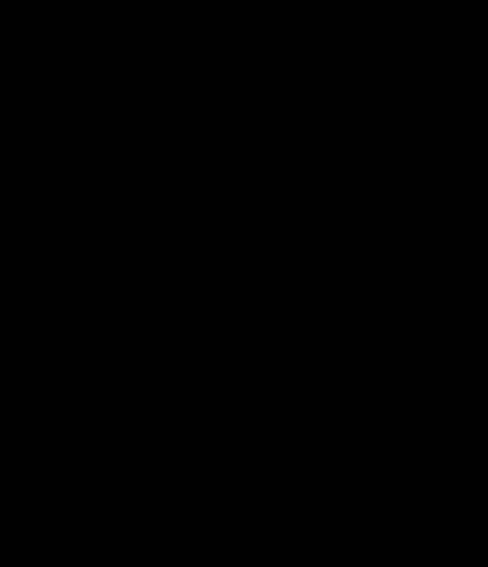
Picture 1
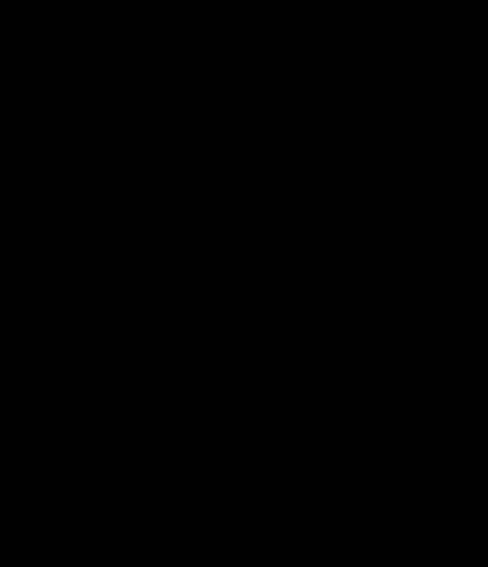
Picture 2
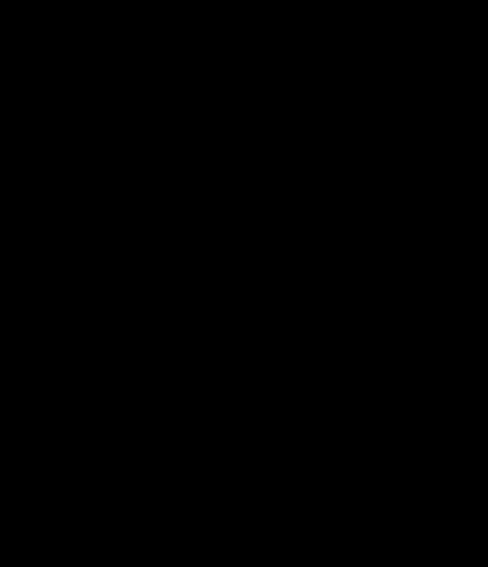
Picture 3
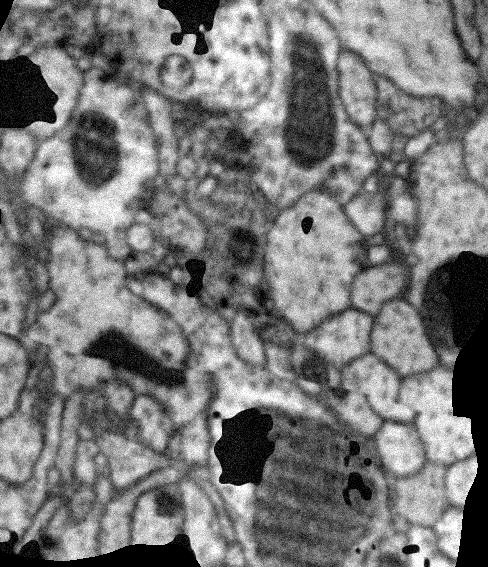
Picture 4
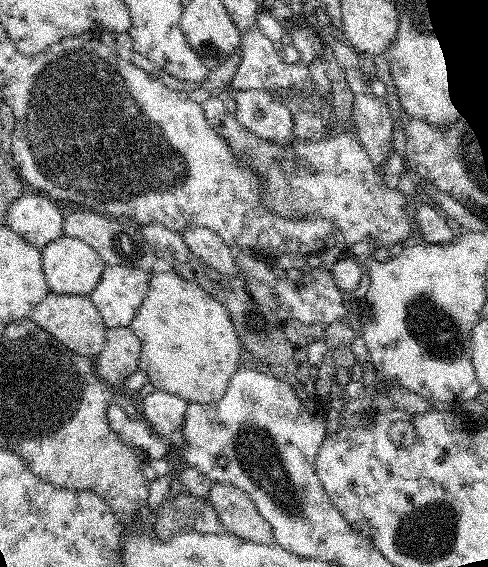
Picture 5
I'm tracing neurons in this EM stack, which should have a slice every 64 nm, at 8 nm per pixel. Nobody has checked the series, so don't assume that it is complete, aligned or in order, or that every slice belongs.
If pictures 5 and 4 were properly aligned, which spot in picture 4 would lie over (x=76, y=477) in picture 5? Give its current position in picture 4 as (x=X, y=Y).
(x=476, y=203)

